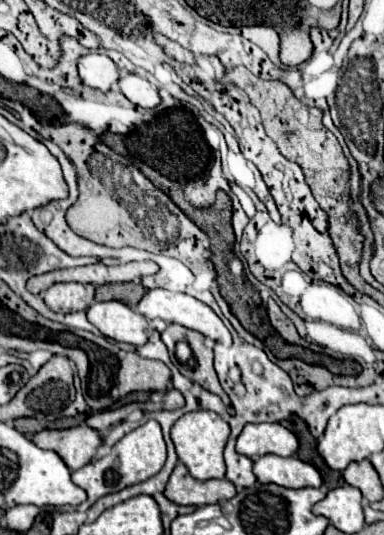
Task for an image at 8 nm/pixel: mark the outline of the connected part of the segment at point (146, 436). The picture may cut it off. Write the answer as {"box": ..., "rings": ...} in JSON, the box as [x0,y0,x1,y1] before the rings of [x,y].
{"box":[72,420,166,510],"rings":[[[148,420],[146,424],[138,426],[130,434],[126,434],[122,440],[118,440],[112,446],[112,450],[108,452],[108,456],[104,456],[102,460],[100,458],[92,460],[84,468],[72,472],[74,484],[78,484],[80,488],[84,488],[88,492],[88,500],[84,504],[80,504],[76,510],[88,510],[98,498],[112,494],[112,492],[120,492],[126,486],[134,486],[134,484],[140,484],[148,478],[152,478],[154,474],[158,474],[162,470],[164,462],[166,462],[166,442],[162,438],[160,424],[156,420]]]}

